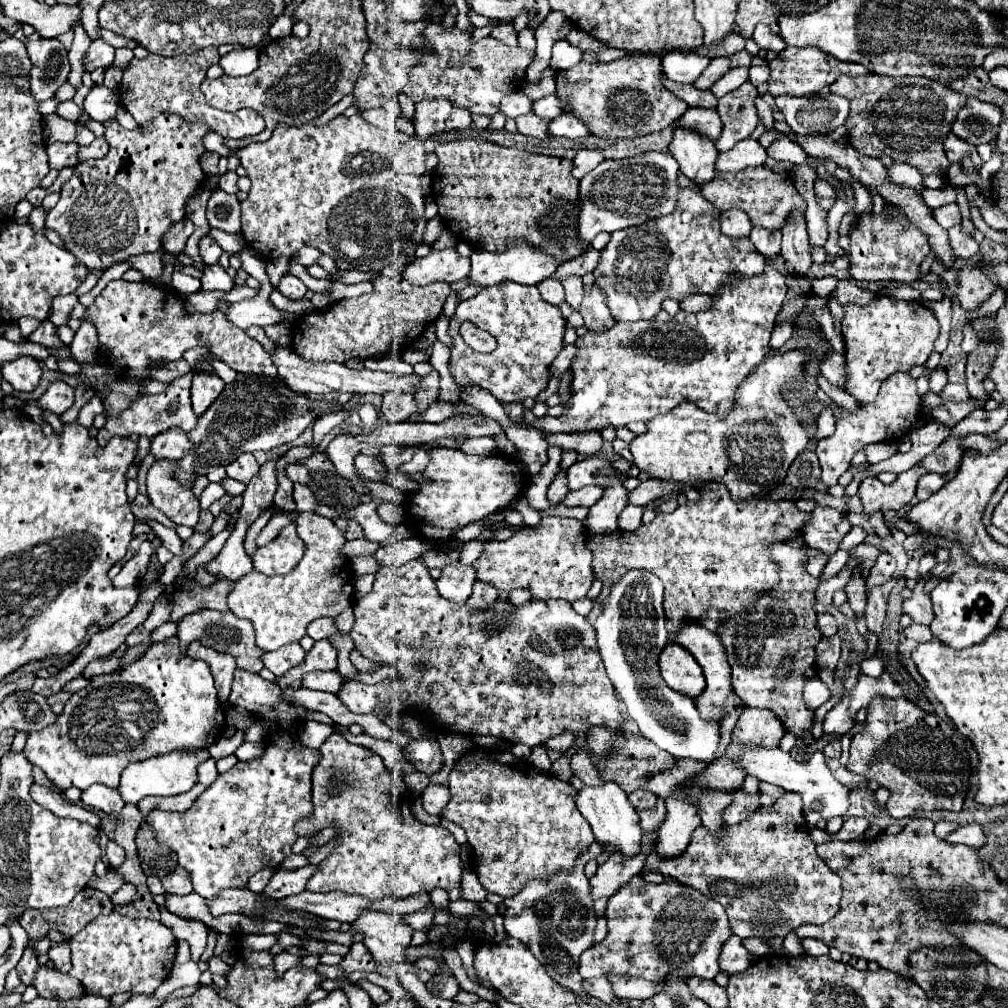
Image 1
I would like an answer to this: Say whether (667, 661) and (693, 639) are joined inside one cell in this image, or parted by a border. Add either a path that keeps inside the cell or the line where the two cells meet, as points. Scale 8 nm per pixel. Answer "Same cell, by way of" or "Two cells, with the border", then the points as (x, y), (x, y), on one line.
Two cells, with the border (671, 640), (686, 648), (703, 669), (706, 686), (703, 692), (696, 697)

